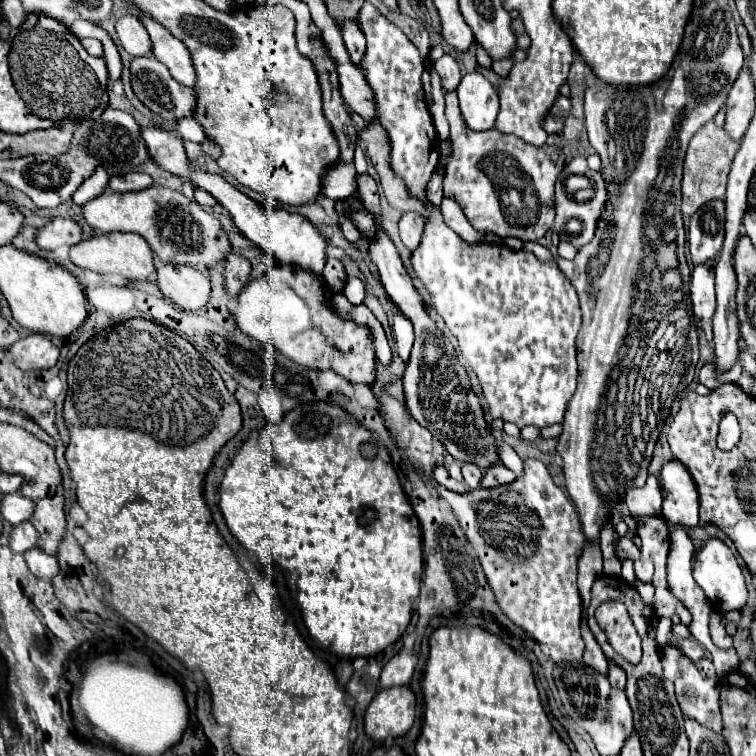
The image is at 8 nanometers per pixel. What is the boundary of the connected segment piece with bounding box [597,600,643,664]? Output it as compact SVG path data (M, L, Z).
M617 600L603 602L597 608L597 622L605 630L609 642L617 652L621 652L631 664L637 664L641 660L641 636L637 634L631 616L625 610L625 604Z

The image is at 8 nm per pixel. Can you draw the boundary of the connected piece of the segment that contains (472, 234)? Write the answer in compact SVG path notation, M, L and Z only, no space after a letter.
M445 198L443 204L441 204L441 214L443 214L445 224L447 224L453 232L457 232L465 242L477 242L477 240L481 240L481 238L485 236L483 232L477 232L477 230L467 222L465 214L461 212L461 208L457 206L455 200Z

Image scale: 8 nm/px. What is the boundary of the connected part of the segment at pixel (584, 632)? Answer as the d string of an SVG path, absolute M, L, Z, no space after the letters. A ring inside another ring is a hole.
M585 618L581 622L581 636L585 640L585 654L583 654L583 662L589 664L591 668L595 668L599 674L607 674L607 660L605 660L605 654L601 650L601 646L597 644L595 636L591 634Z

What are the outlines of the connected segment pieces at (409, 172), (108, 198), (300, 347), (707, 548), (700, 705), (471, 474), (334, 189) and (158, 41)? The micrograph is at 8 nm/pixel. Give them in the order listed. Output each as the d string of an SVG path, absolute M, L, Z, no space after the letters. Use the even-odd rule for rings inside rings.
M363 6L359 20L361 30L367 36L363 72L377 96L379 122L391 138L391 168L405 180L413 196L425 200L425 186L439 164L439 136L433 128L433 118L421 86L421 54L397 26L393 26L371 6Z
M151 186L139 192L115 194L109 188L89 200L83 206L85 220L95 228L97 234L107 232L135 232L147 240L155 256L169 264L189 264L193 268L213 268L225 260L231 252L231 242L217 216L203 210L197 202L189 200L183 192Z
M279 264L273 266L267 276L249 280L237 298L233 316L243 334L259 342L275 342L281 354L301 366L333 370L345 380L365 386L371 386L377 378L369 328L337 316L321 276L301 266Z
M711 538L697 552L695 562L693 562L693 578L697 580L697 584L703 588L703 592L711 600L715 612L719 612L719 614L727 614L731 610L741 612L747 606L747 588L745 588L743 572L737 564L737 558L733 556L733 552L721 540Z
M665 648L663 656L663 670L665 670L665 678L671 680L675 684L677 690L677 700L681 704L681 710L689 716L693 716L701 726L721 734L723 732L723 724L721 724L721 710L719 710L719 692L717 692L717 684L719 678L703 678L701 672L697 670L697 666L679 650L675 648Z
M463 464L461 470L463 470L463 478L465 478L467 486L469 486L471 490L479 488L479 484L481 484L481 476L483 476L483 470L477 468L475 464Z
M339 161L331 166L323 180L321 192L331 200L341 200L341 198L353 196L357 192L357 172L354 164Z
M139 12L139 20L143 22L143 26L151 36L155 58L169 68L171 76L179 84L193 86L195 68L191 64L191 54L185 48L185 44L181 44L181 40L177 40L165 26L157 24L157 20L153 20L147 12Z

